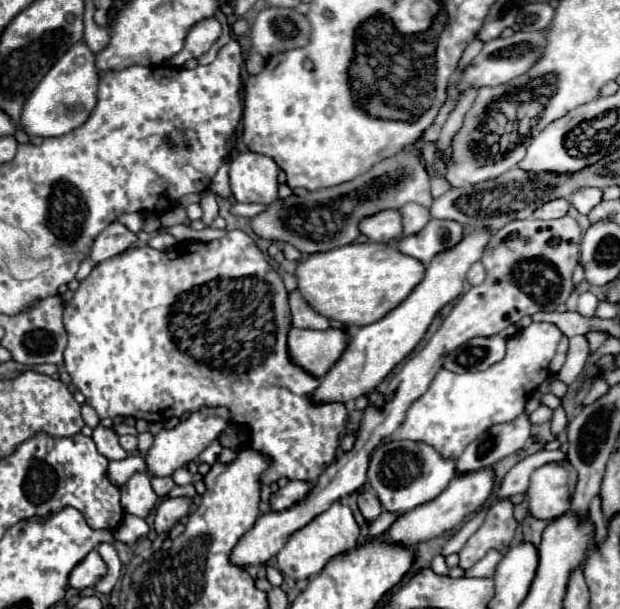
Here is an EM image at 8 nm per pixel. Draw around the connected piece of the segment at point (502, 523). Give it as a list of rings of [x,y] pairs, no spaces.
[[[501,499],[493,507],[489,507],[481,527],[469,537],[465,547],[459,551],[461,559],[459,567],[461,569],[473,567],[489,549],[505,553],[513,541],[513,535],[515,535],[513,505],[511,501]]]

